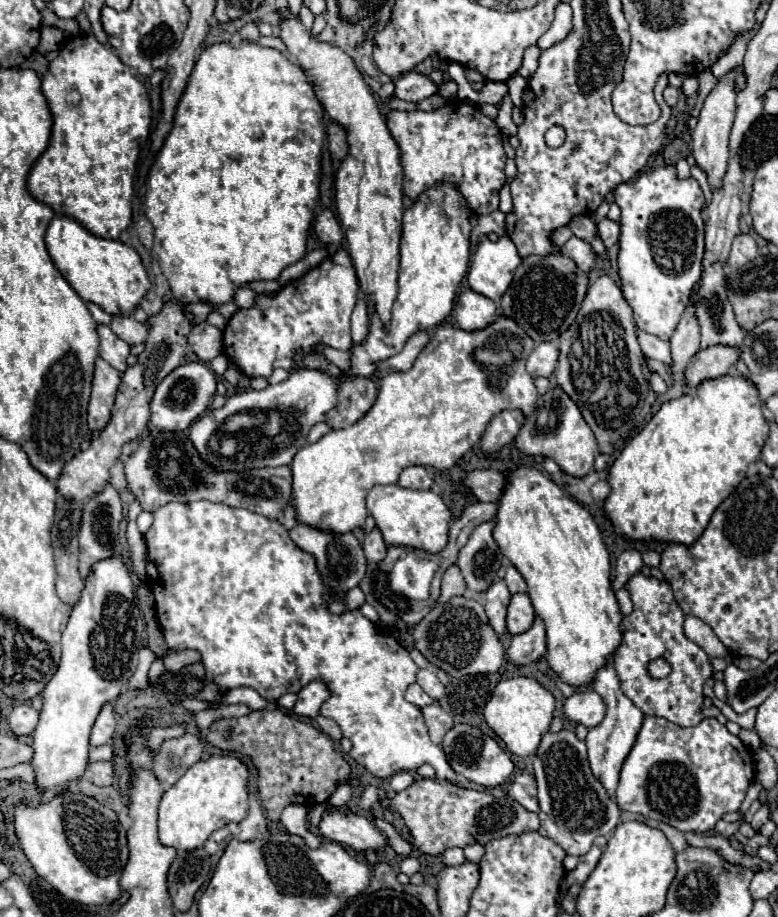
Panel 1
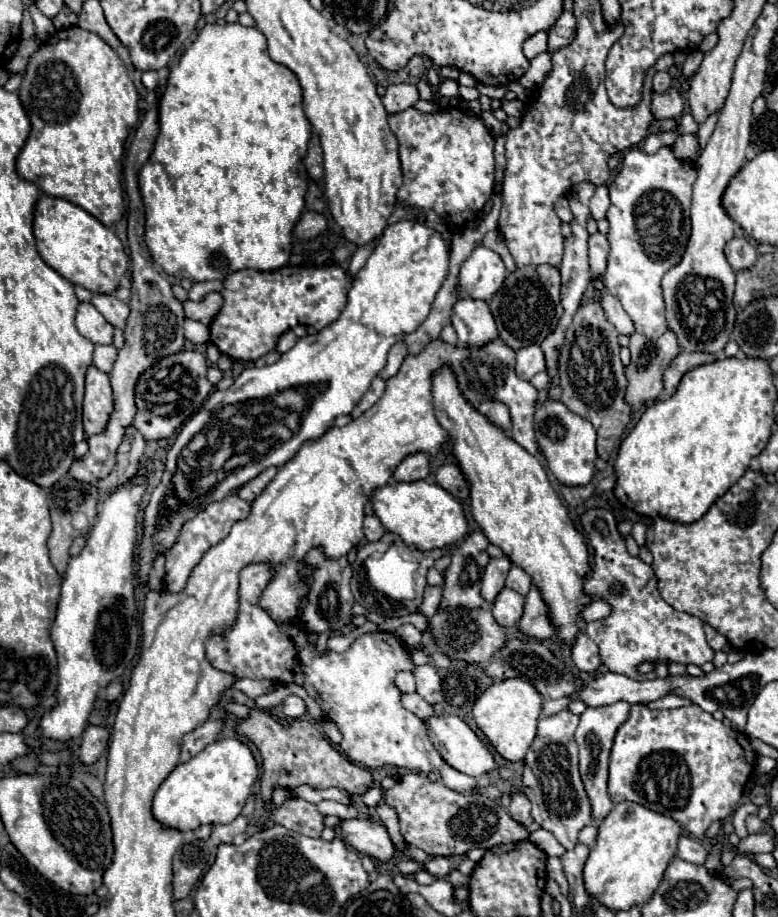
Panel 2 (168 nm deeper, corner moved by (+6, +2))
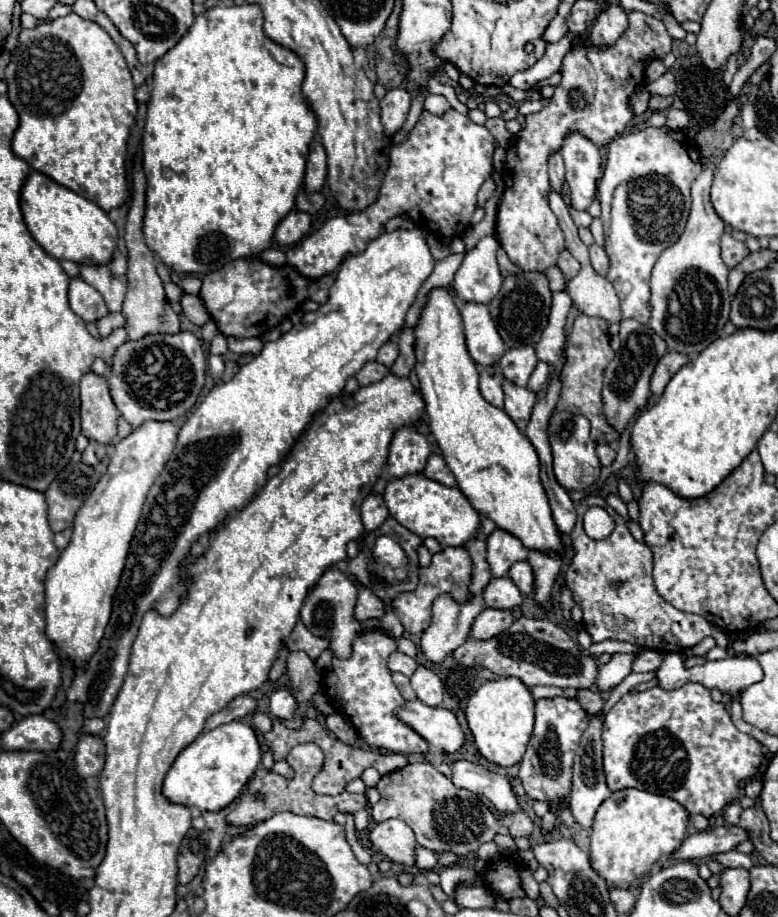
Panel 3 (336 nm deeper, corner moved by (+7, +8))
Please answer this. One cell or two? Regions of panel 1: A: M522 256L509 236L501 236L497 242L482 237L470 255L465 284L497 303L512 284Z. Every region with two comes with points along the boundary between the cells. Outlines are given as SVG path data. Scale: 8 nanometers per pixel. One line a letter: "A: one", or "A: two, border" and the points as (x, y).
A: one

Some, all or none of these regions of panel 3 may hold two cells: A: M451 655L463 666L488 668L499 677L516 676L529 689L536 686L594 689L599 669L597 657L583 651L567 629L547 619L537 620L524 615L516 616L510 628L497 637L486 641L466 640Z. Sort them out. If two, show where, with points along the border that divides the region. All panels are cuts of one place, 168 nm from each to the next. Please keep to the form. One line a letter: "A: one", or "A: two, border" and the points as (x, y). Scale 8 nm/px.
A: one

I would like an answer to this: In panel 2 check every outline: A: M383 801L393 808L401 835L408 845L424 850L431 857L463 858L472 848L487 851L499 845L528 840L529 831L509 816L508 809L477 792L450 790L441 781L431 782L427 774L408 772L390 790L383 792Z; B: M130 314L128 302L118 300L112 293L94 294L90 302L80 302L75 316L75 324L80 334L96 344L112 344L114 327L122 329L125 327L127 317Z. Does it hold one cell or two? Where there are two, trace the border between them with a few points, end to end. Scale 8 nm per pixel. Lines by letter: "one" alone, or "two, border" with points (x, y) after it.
A: one
B: two, border (90, 301), (100, 314), (113, 327)

